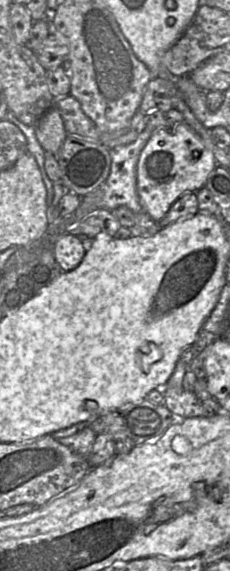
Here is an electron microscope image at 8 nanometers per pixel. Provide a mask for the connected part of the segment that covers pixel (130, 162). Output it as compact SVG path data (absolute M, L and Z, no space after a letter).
M145 129L134 142L110 149L110 173L99 186L104 191L104 209L126 206L135 214L143 211L137 192L137 164L152 133Z

